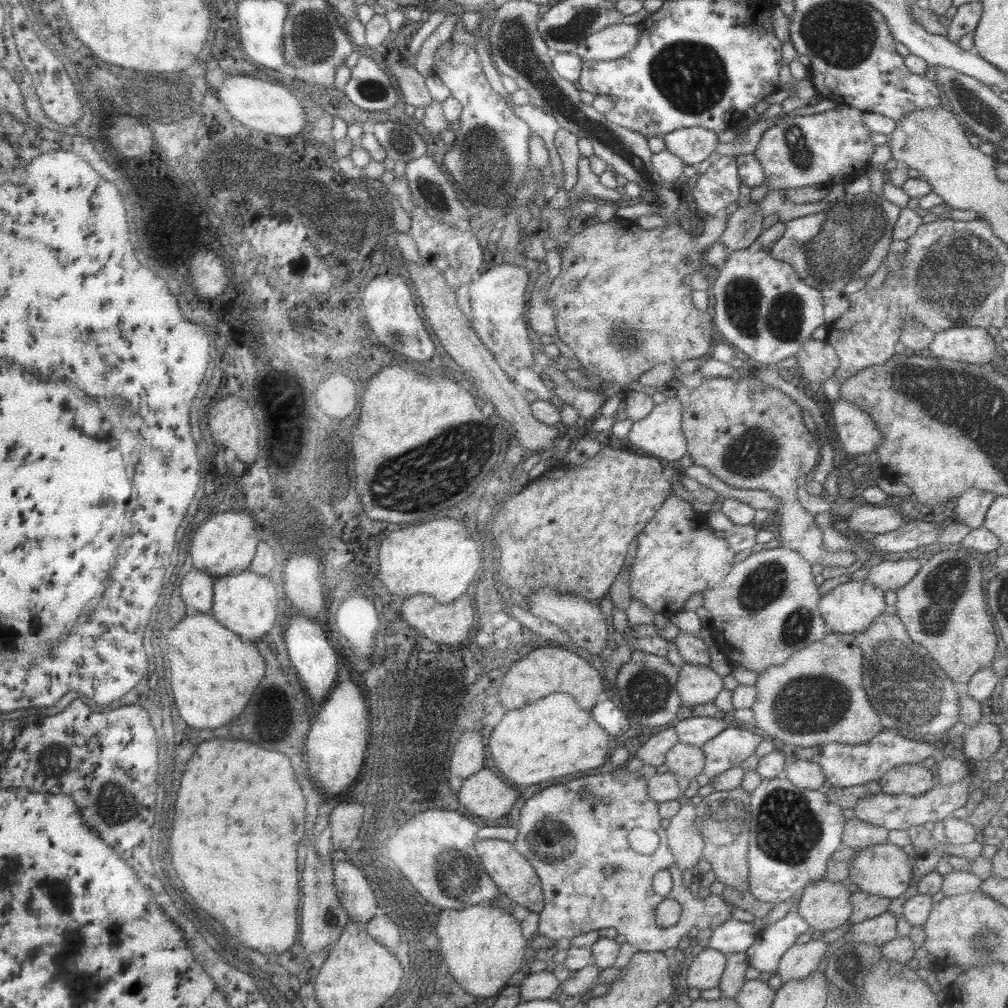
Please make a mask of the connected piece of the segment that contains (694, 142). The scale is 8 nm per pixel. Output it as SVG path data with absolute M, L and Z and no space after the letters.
M703 127L680 128L662 136L664 149L681 159L683 165L697 166L708 158L717 134Z

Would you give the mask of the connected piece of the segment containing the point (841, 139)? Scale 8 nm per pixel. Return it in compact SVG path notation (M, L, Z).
M838 105L837 110L830 109L811 115L786 116L779 119L778 122L763 131L752 153L763 170L763 183L751 188L748 197L752 201L758 201L773 190L817 184L825 184L830 187L837 183L850 183L859 176L865 175L875 146L870 141L870 130L863 124L862 113L859 109L847 105Z

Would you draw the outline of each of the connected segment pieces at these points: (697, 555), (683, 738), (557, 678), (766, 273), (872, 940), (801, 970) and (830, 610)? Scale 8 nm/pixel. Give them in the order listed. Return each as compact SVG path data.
M669 495L636 537L635 556L628 570L631 598L643 602L654 613L670 615L682 610L691 594L713 588L729 572L735 552L727 548L724 539L715 537L706 523L705 515L695 512L691 504Z
M696 716L680 720L671 726L676 732L678 742L701 747L707 740L711 740L716 734L727 728L729 724L725 723L723 719Z
M549 644L547 647L536 648L519 662L511 664L507 674L501 678L498 686L499 702L505 710L515 710L553 692L564 692L579 704L579 708L590 710L597 702L597 695L602 692L603 682L595 668L589 666L587 659L588 657L569 647Z
M758 247L730 252L724 263L717 267L717 277L712 289L713 298L715 298L713 328L748 363L755 362L764 366L773 366L786 358L793 357L801 343L811 338L812 332L819 325L824 324L820 291L804 283L790 264L775 260L768 251Z
M889 911L874 918L852 924L846 942L860 942L871 946L881 946L896 937L896 919Z
M810 939L801 945L793 943L781 955L775 974L781 983L787 980L801 980L816 971L823 959L827 944L822 939Z
M863 579L848 580L838 584L823 596L821 595L816 609L829 632L855 635L866 629L876 616L884 612L885 606L883 592Z

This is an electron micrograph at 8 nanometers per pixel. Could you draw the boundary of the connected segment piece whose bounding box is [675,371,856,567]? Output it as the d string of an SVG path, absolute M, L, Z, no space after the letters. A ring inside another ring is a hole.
M743 371L732 378L703 378L698 387L677 386L675 400L682 406L681 432L686 442L686 454L691 456L693 465L706 468L715 478L727 486L743 490L763 490L776 498L774 510L778 520L774 535L779 546L798 552L807 564L828 567L844 567L856 558L849 547L828 547L822 543L822 532L813 522L813 515L805 512L797 500L795 480L807 476L814 469L819 457L818 441L813 438L802 421L800 407L785 394L759 382L754 376Z

